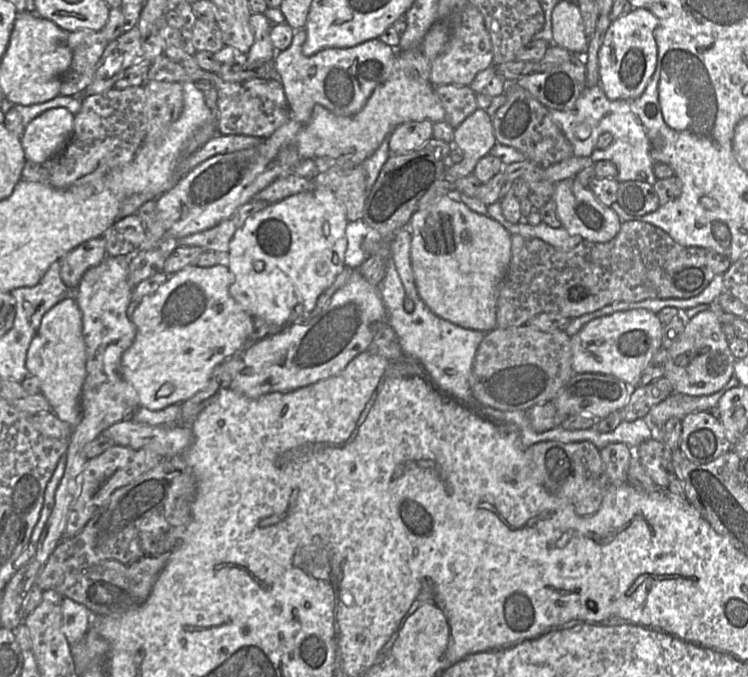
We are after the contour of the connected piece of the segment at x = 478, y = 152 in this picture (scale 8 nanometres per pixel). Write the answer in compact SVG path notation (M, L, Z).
M477 108L454 129L452 143L462 150L463 159L456 165L447 166L445 177L460 178L473 174L477 162L491 153L497 143L490 115Z

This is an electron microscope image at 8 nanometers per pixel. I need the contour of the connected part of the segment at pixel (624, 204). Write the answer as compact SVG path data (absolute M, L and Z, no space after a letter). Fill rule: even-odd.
M619 182L616 203L629 215L643 216L660 207L654 188L647 182Z

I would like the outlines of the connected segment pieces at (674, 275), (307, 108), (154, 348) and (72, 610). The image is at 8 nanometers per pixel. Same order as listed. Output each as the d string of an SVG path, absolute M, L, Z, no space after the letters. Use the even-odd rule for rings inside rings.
M640 221L622 222L619 233L609 242L598 243L583 240L569 251L558 250L540 239L515 234L512 235L511 239L511 260L498 296L496 328L512 328L526 325L533 317L544 312L557 313L564 317L575 319L616 302L640 302L648 299L689 299L700 294L716 275L723 275L731 264L729 258L724 255L707 248L682 246L660 228ZM574 286L582 286L585 288L585 296L582 299L575 301L569 297L569 291Z
M304 26L293 34L289 47L276 53L273 59L273 68L283 86L291 120L301 126L309 123L316 105L340 117L358 113L375 89L390 76L398 50L379 39L371 39L350 48L323 49L308 57L302 53L305 39Z
M218 264L212 267L187 266L169 276L167 281L163 283L155 293L144 297L138 303L130 319L136 327L136 337L133 344L123 353L121 359L123 378L133 386L138 395L137 408L144 407L151 411L159 411L168 406L181 404L189 400L206 387L217 366L238 355L249 344L248 338L252 329L253 315L231 297L229 287L232 281L233 275L227 266Z
M69 598L62 601L62 632L66 636L71 649L77 645L88 631L89 624L94 621L94 616L90 609Z

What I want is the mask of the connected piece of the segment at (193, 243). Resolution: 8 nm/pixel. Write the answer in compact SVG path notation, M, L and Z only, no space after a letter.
M250 200L216 226L179 239L178 246L201 247L205 251L228 253L229 244L235 232L244 225L249 217L265 209L270 204L272 203L267 201Z

